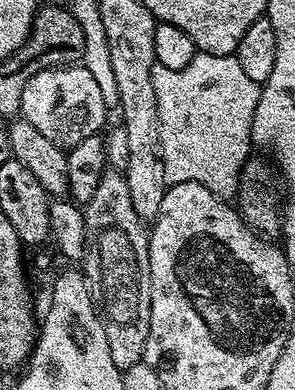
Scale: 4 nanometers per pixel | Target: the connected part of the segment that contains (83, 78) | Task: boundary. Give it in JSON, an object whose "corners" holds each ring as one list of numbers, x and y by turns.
{"corners":[[82,63,65,65,57,69,42,69,37,75,33,75,25,83,25,91,21,95,21,107,19,108,21,117,37,127,42,135,45,135,50,142,60,146,60,148,70,151,81,139,89,139,100,132,99,128,107,121,109,106,105,103,105,98,101,96,101,91,97,88,97,82,93,80,93,75]]}

